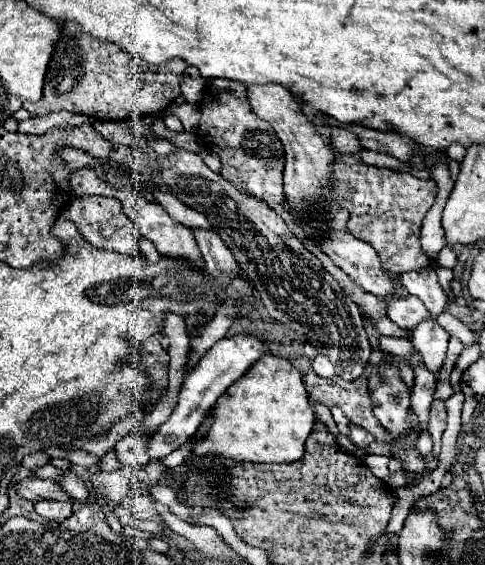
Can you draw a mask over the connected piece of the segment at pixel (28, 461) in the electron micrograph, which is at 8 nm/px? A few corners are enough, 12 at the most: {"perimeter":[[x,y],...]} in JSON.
{"perimeter":[[43,451],[23,457],[23,467],[29,471],[45,465],[49,455]]}

